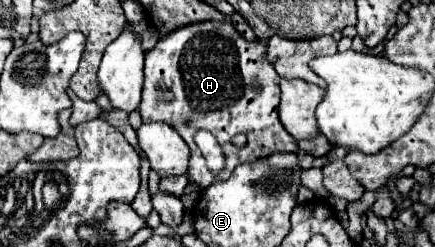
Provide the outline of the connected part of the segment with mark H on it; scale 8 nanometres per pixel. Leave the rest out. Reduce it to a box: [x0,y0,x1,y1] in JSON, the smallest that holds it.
[139,20,297,190]

